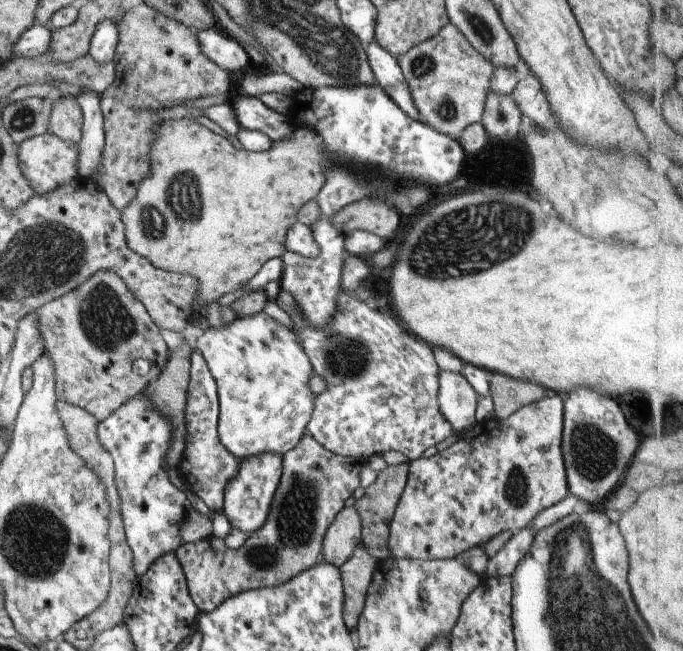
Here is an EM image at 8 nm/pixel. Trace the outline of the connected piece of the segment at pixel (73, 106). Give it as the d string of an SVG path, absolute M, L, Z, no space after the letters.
M67 93L51 102L46 132L62 138L62 141L77 143L82 133L82 112L76 98Z

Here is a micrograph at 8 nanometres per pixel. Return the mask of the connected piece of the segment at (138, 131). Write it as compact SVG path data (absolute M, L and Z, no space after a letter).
M140 2L137 6L123 10L117 26L118 41L110 60L114 68L114 77L111 84L99 95L104 143L98 171L92 181L99 190L105 192L111 206L120 211L132 201L138 186L150 171L149 151L154 140L152 131L161 120L151 116L148 111L155 112L159 108L182 105L187 100L195 100L200 96L229 93L229 73L202 53L191 28L188 29L180 22L168 19L148 4Z

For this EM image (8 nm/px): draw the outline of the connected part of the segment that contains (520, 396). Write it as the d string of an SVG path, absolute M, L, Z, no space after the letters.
M492 373L489 377L489 390L495 419L507 418L518 408L545 396L545 388L541 385L499 373Z

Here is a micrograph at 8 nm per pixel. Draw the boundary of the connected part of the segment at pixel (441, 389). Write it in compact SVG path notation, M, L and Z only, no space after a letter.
M438 369L438 409L455 434L465 433L477 424L473 414L478 399L460 372Z

